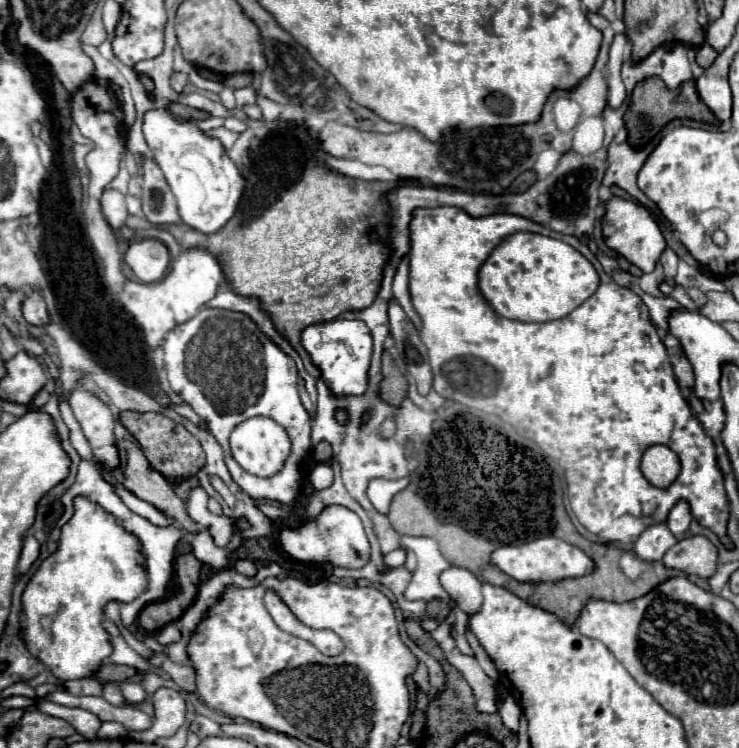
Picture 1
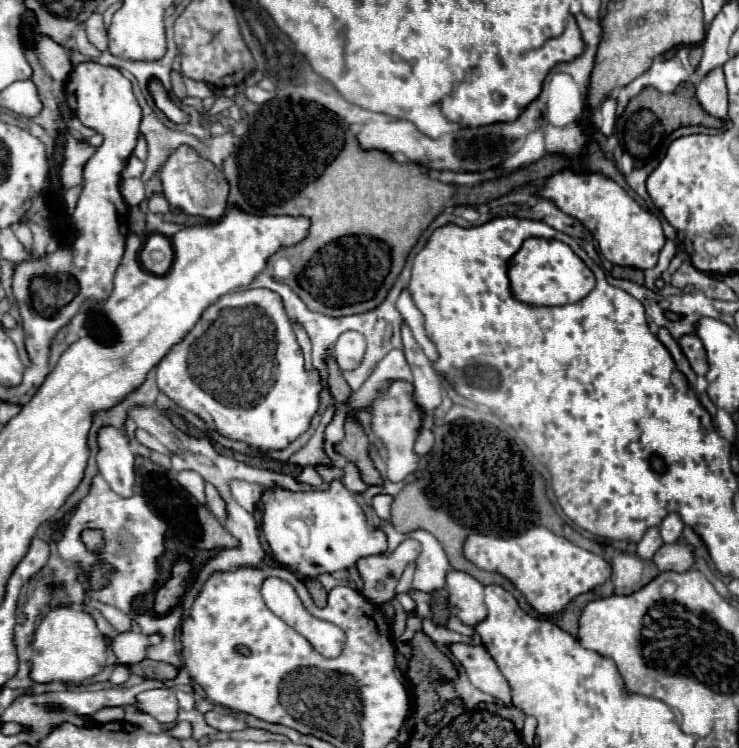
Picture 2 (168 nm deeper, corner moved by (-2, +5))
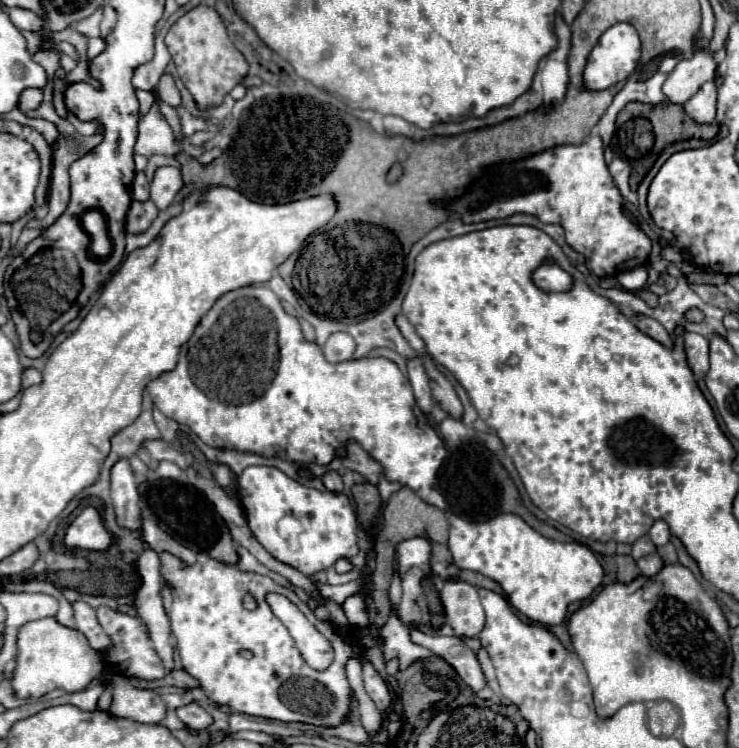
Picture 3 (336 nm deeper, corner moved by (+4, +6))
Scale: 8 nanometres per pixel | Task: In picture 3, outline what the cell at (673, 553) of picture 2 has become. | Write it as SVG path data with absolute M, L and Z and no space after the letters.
M654 552L654 554L648 554L648 556L640 558L638 560L638 568L642 570L644 576L650 578L650 576L656 576L664 568L664 560Z

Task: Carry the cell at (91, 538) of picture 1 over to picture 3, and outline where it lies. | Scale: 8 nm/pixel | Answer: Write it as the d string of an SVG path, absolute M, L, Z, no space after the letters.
M50 616L22 626L18 634L18 664L14 668L12 688L18 698L40 698L54 688L78 692L84 690L96 676L100 676L102 670L102 654L90 648L86 636Z

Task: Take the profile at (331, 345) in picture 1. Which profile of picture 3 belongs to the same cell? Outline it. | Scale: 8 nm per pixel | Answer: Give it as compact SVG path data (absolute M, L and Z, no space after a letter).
M336 332L328 338L328 342L322 346L322 352L328 362L346 362L352 358L356 350L356 342L346 332Z

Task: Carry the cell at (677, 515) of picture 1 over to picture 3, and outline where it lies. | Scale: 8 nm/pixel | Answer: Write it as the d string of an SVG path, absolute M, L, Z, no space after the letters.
M658 520L658 522L654 522L652 524L652 528L650 528L650 532L648 532L648 536L650 536L650 540L656 544L656 546L664 546L668 540L670 540L670 528L668 528L668 524L664 522L664 520Z

